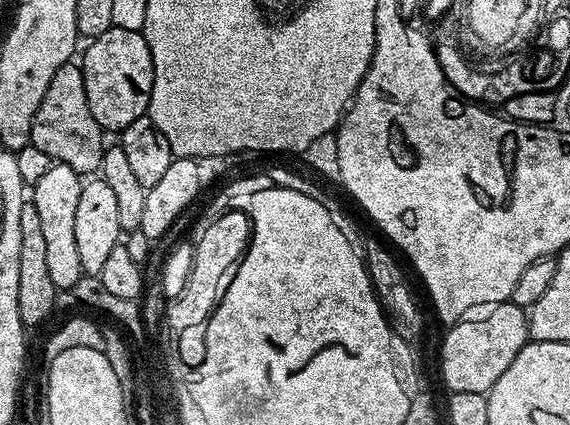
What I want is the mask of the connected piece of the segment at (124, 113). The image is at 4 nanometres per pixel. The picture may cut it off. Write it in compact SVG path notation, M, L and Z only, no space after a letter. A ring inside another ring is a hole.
M112 27L87 45L81 67L87 79L87 97L99 125L104 130L122 130L129 126L129 122L137 122L137 118L147 115L153 94L155 67L142 31Z

